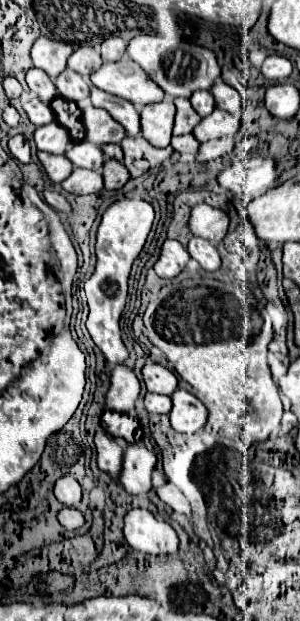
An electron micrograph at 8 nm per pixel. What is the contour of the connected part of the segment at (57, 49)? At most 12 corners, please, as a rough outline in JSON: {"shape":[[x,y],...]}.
{"shape":[[39,37],[31,49],[35,67],[55,79],[67,67],[69,43]]}

